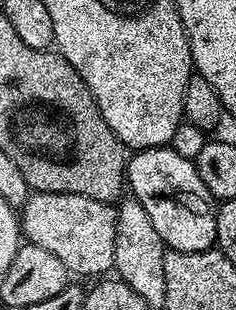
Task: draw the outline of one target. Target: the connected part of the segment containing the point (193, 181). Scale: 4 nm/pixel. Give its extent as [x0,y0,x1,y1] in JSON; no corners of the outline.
[126,146,218,252]

